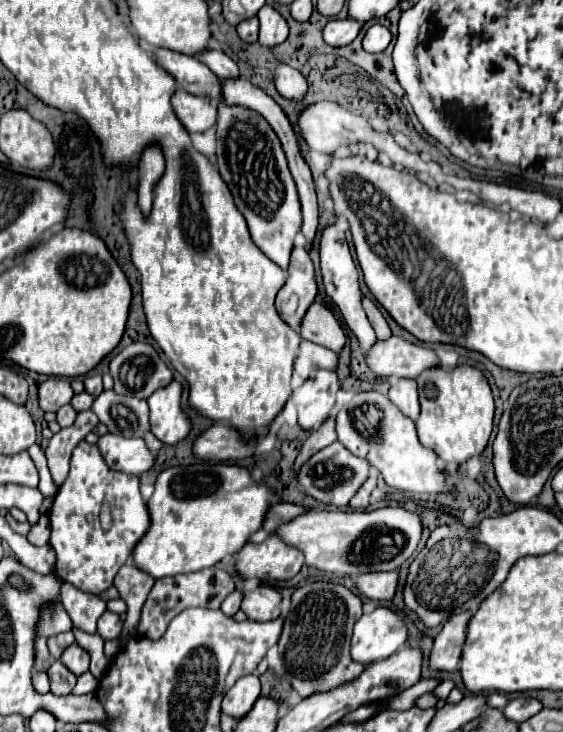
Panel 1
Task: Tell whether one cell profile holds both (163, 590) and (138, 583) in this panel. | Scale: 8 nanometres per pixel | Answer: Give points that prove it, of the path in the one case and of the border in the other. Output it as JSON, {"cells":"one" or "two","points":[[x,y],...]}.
{"cells":"two","points":[[137,636],[141,612],[143,606],[145,605],[145,602],[147,601],[151,588],[153,588],[153,586],[155,585],[156,579]]}

